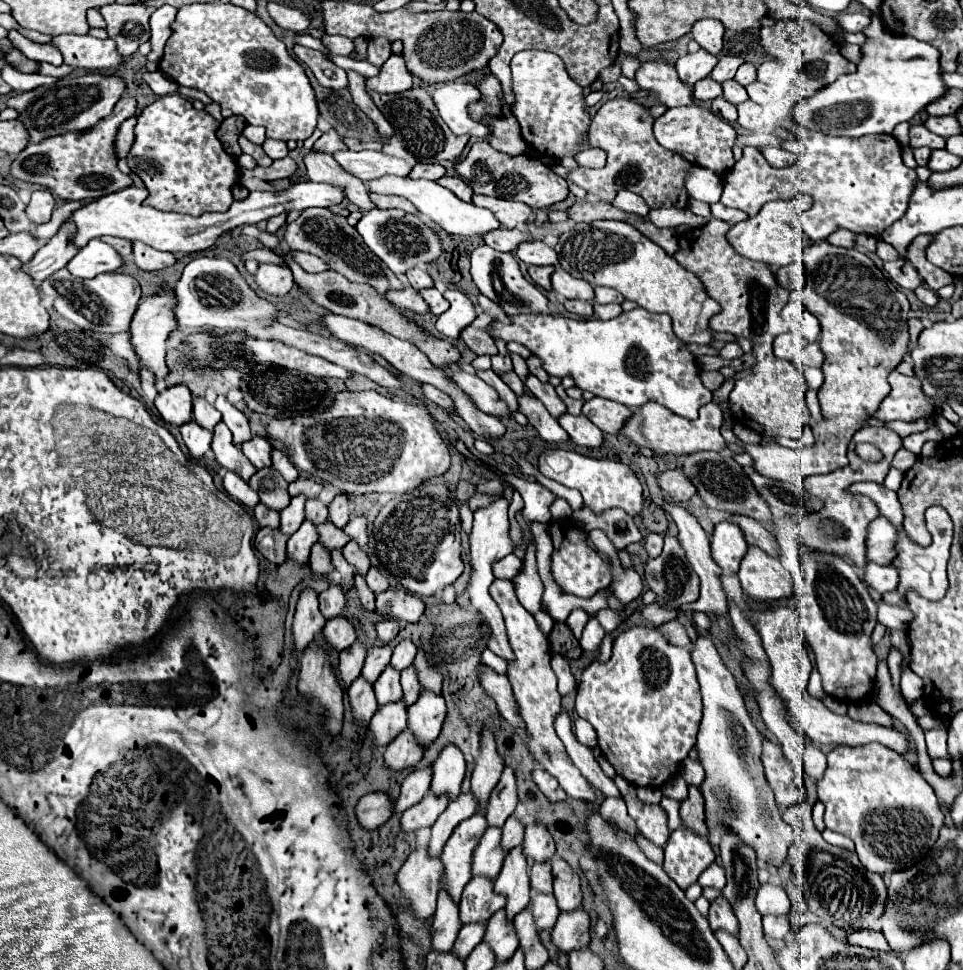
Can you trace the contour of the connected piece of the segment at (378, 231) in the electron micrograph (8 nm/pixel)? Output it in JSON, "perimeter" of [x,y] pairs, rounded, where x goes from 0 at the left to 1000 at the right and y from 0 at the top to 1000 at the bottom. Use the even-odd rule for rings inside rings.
{"perimeter":[[[383,215],[369,232],[379,253],[410,281],[416,284],[437,271],[450,271],[458,263],[456,242],[443,234],[433,220],[421,220],[416,215]]]}

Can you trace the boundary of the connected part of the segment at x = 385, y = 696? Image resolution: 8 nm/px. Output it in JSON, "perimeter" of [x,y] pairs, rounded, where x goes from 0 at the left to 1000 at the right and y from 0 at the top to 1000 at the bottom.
{"perimeter":[[[402,688],[394,700],[387,704],[387,712],[391,719],[391,727],[402,727],[408,723],[418,721],[418,712],[414,706],[414,692],[408,688]]]}

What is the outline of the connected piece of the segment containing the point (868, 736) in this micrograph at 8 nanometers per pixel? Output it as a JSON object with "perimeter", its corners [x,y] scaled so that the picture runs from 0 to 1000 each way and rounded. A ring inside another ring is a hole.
{"perimeter":[[[749,593],[749,605],[751,605],[755,620],[763,622],[772,630],[772,634],[782,642],[784,651],[788,653],[792,669],[794,669],[796,679],[799,679],[799,688],[801,688],[799,706],[803,708],[807,719],[813,723],[813,729],[815,729],[819,743],[826,752],[836,754],[838,760],[848,768],[898,768],[898,766],[911,764],[911,766],[915,766],[915,768],[919,768],[919,770],[923,770],[931,776],[942,774],[942,760],[938,756],[934,756],[931,752],[915,749],[915,747],[909,747],[909,745],[884,743],[880,737],[867,737],[850,721],[840,716],[838,702],[840,702],[840,694],[842,694],[844,686],[842,686],[840,675],[838,675],[836,659],[830,653],[828,623],[823,628],[821,626],[801,626],[801,628],[784,630],[774,620],[774,615],[769,611],[767,597],[763,593]]]}

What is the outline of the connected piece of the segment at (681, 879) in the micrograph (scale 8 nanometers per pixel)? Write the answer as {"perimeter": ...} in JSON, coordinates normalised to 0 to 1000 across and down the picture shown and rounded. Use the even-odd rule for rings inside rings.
{"perimeter":[[[711,853],[695,861],[688,877],[688,896],[707,916],[713,916],[718,910],[722,910],[732,894],[742,886],[736,867]]]}

